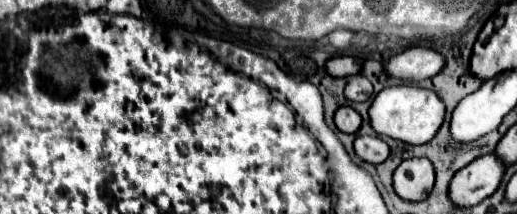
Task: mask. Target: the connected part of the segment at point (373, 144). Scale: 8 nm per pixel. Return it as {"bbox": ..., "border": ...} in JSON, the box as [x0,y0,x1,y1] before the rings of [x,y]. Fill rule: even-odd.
{"bbox":[355,135,389,165],"border":[[[359,135],[355,139],[355,151],[363,161],[375,165],[383,163],[389,157],[389,145],[383,139],[371,135]]]}

